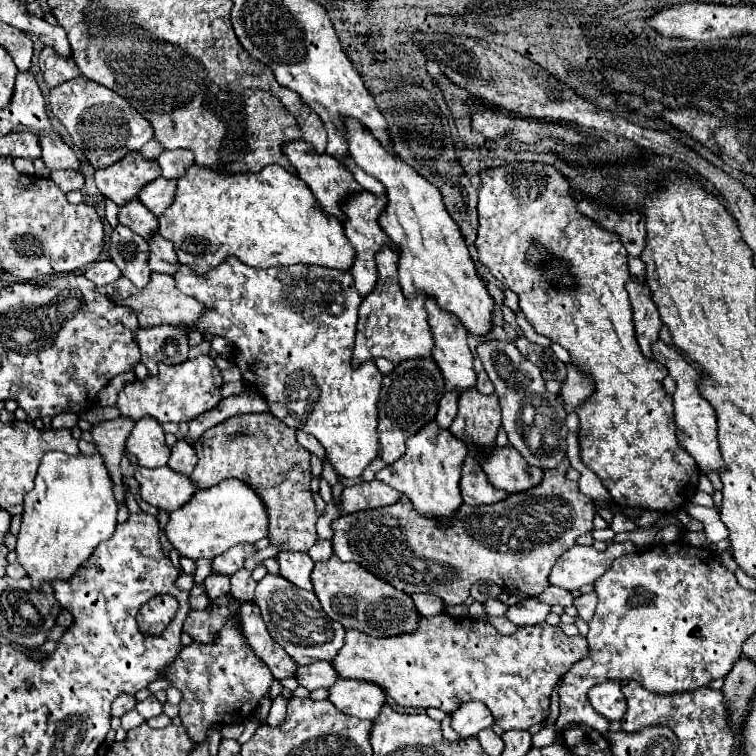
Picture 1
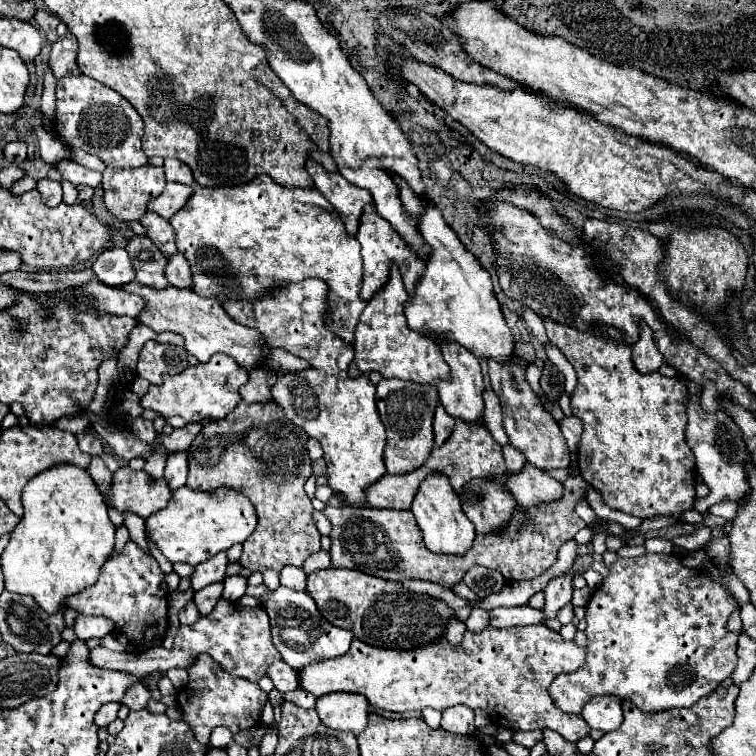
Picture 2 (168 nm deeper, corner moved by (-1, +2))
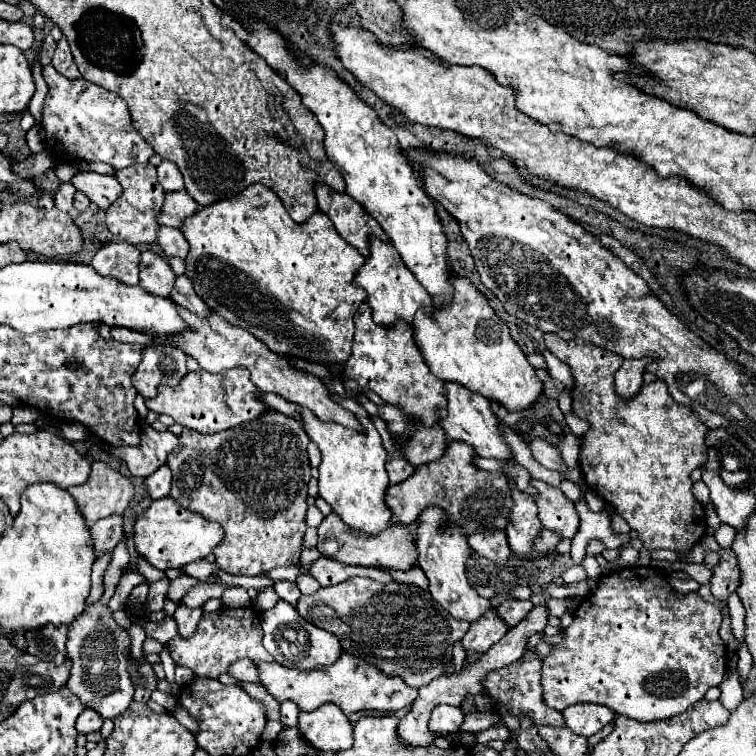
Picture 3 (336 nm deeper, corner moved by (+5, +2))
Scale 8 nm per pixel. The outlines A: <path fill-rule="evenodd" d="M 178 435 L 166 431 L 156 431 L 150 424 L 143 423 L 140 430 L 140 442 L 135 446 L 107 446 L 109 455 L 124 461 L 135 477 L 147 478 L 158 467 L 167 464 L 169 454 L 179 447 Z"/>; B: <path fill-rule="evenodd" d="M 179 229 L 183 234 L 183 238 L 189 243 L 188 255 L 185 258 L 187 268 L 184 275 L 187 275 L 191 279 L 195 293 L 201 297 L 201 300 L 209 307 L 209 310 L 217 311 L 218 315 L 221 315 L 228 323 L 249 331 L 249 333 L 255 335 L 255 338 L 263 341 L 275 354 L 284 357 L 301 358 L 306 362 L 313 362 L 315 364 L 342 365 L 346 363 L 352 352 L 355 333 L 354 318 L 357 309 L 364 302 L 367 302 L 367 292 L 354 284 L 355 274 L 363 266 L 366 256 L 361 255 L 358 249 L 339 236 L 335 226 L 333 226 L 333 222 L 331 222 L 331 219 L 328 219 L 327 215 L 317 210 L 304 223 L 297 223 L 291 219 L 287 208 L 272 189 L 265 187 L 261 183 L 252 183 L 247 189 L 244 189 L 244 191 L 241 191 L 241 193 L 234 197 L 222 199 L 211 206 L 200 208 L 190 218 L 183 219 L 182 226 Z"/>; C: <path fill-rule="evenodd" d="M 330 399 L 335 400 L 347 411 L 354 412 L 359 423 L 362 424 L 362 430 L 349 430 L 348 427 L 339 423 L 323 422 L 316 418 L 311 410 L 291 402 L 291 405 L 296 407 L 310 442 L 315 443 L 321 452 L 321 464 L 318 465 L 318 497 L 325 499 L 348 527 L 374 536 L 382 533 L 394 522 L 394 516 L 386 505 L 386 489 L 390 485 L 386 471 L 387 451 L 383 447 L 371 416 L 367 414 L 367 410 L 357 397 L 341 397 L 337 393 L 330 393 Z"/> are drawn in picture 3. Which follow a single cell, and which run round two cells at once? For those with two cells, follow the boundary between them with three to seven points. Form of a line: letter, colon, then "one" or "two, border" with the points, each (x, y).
A: one
B: one
C: one

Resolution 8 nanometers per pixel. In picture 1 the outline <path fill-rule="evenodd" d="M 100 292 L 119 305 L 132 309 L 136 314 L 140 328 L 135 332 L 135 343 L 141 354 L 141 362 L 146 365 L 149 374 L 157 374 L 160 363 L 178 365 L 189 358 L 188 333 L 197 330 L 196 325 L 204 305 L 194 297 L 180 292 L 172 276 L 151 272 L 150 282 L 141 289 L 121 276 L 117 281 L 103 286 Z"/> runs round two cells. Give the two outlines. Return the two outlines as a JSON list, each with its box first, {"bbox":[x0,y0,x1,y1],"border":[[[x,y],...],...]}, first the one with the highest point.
[{"bbox":[100,272,204,331],"border":[[[151,272],[150,282],[141,289],[134,286],[130,280],[121,276],[117,281],[103,286],[100,289],[109,299],[132,309],[136,314],[140,328],[152,328],[159,325],[185,325],[189,331],[197,330],[196,325],[203,312],[204,305],[200,301],[184,295],[177,289],[172,276],[167,273]]]},{"bbox":[135,324,189,374],"border":[[[183,324],[136,330],[135,343],[149,374],[157,374],[160,363],[178,365],[189,358],[188,333],[188,328]]]}]

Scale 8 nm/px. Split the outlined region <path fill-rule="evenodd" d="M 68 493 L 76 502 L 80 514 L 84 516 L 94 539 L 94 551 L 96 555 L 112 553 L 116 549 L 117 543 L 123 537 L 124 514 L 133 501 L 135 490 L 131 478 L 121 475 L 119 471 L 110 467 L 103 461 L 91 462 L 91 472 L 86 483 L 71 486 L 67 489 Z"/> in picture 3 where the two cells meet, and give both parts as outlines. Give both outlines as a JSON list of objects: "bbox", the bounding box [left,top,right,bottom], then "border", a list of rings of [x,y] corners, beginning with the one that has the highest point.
[{"bbox":[67,460,135,528],"border":[[[95,460],[91,462],[91,472],[86,483],[71,486],[67,491],[89,528],[98,519],[124,515],[135,493],[131,478],[121,475],[107,463]]]},{"bbox":[90,515,124,555],"border":[[[111,515],[111,517],[98,519],[98,522],[90,527],[96,555],[114,552],[124,534],[123,518],[124,515]]]}]

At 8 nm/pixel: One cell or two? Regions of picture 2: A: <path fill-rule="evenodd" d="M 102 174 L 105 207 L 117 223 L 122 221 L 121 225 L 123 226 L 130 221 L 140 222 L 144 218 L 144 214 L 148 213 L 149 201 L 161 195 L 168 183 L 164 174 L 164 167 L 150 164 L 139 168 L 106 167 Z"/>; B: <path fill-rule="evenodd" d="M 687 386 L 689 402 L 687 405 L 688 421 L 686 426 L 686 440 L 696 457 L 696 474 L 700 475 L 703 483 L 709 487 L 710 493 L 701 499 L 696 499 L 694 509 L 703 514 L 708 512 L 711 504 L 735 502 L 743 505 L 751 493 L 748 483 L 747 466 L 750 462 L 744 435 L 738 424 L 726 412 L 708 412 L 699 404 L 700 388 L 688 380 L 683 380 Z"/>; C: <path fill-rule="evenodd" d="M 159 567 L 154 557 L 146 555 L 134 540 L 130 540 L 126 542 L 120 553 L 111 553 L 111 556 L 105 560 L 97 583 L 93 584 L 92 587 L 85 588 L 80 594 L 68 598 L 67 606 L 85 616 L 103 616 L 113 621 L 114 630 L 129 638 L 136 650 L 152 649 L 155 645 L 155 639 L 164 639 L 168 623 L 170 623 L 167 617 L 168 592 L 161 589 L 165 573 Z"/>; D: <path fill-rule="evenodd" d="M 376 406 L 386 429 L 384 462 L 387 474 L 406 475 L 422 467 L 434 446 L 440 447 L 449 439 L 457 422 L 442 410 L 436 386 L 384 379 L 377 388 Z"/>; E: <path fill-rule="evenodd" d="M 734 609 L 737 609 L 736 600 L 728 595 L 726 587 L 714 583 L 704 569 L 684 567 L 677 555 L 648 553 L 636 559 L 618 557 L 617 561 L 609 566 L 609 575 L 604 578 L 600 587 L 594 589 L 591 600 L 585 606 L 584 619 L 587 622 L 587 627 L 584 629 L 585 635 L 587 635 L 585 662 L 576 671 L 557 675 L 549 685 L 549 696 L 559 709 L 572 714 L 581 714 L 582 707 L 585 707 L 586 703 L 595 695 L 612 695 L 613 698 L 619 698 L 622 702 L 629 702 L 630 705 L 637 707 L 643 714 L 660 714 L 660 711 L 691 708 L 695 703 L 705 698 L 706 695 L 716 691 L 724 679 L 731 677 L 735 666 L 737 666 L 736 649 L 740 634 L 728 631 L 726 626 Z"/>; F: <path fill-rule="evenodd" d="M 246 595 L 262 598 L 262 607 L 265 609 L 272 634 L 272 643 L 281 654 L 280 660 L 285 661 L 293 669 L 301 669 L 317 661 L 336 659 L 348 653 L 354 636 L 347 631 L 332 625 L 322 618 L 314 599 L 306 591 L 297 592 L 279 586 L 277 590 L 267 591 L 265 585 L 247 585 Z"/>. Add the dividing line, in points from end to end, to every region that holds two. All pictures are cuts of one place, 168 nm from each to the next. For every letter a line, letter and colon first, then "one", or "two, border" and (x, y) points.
A: one
B: one
C: one
D: two, border (440, 404), (434, 410), (432, 416), (431, 426), (434, 445)
E: one
F: one

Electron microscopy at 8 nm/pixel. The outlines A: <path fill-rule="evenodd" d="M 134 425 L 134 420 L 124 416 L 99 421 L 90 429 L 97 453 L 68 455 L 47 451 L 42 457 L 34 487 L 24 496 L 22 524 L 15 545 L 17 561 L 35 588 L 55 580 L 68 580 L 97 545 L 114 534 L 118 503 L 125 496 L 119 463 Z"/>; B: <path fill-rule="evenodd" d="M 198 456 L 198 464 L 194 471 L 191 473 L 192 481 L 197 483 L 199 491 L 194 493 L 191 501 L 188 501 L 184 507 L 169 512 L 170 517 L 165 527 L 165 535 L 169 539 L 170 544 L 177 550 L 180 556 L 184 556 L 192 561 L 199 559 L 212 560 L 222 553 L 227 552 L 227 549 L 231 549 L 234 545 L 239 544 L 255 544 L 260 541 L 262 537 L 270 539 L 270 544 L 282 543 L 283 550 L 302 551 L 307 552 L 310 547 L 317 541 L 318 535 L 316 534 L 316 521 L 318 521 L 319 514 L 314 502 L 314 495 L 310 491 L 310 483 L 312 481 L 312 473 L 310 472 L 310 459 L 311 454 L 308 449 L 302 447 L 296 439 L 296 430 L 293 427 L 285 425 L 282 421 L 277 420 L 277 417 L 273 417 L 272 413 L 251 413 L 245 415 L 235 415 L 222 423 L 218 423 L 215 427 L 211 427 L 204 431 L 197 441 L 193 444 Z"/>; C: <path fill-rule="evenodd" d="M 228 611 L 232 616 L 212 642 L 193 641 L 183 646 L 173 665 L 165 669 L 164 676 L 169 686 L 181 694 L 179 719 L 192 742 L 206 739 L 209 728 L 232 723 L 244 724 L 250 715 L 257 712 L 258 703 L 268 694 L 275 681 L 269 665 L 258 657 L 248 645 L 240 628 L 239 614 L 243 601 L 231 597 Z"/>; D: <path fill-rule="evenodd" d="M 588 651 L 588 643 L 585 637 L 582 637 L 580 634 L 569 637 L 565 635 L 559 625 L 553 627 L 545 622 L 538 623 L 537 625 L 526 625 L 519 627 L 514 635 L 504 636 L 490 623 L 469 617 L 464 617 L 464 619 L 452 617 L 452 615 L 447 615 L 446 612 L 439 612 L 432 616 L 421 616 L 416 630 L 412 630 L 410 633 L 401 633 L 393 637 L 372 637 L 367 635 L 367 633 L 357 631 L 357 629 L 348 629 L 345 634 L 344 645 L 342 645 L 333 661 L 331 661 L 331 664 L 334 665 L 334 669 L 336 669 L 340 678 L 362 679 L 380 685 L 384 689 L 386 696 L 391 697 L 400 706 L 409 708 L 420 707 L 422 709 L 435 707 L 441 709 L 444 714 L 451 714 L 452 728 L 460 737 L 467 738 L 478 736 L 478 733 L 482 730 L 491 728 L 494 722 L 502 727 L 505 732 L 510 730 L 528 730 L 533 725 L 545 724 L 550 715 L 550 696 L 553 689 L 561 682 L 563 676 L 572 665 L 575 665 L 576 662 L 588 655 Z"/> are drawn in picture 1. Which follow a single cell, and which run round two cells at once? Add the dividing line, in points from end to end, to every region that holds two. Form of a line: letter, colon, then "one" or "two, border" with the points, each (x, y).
A: two, border (97, 453), (103, 459), (107, 473), (113, 482), (113, 495), (117, 503)
B: two, border (199, 490), (224, 478), (247, 482), (259, 494), (267, 510), (267, 536)
C: one
D: two, border (450, 713), (467, 700), (479, 700), (487, 706), (495, 721)

